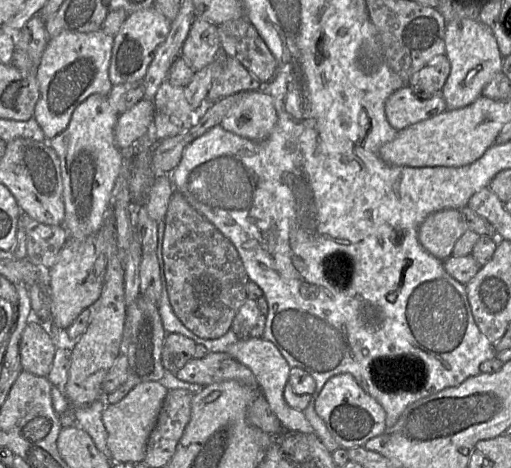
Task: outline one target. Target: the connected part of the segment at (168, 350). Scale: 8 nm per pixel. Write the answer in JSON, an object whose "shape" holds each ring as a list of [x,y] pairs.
{"shape":[[[168,333],[162,349],[162,364],[165,371],[175,373],[190,361],[195,352],[196,343],[178,333]]]}

